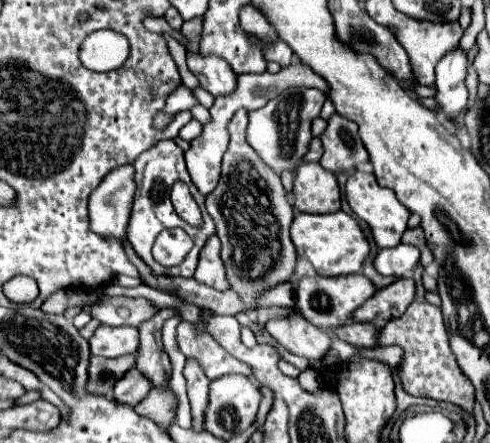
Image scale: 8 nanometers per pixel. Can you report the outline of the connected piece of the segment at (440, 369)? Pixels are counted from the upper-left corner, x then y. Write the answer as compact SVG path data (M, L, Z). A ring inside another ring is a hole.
M412 301L406 313L394 321L388 321L378 333L378 347L400 345L404 349L404 363L400 371L402 387L408 395L430 397L436 401L446 401L462 407L466 413L474 415L474 389L468 379L460 373L456 359L452 357L448 345L448 331L442 321L442 313L436 305L428 301Z

